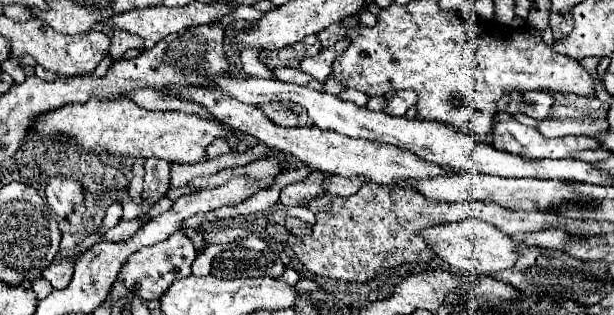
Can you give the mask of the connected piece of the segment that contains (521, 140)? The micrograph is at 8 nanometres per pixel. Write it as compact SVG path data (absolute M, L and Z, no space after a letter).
M514 119L494 125L492 143L496 149L504 149L532 159L562 159L574 157L584 149L596 149L596 141L592 141L590 137L580 135L546 139L536 127L526 127Z

